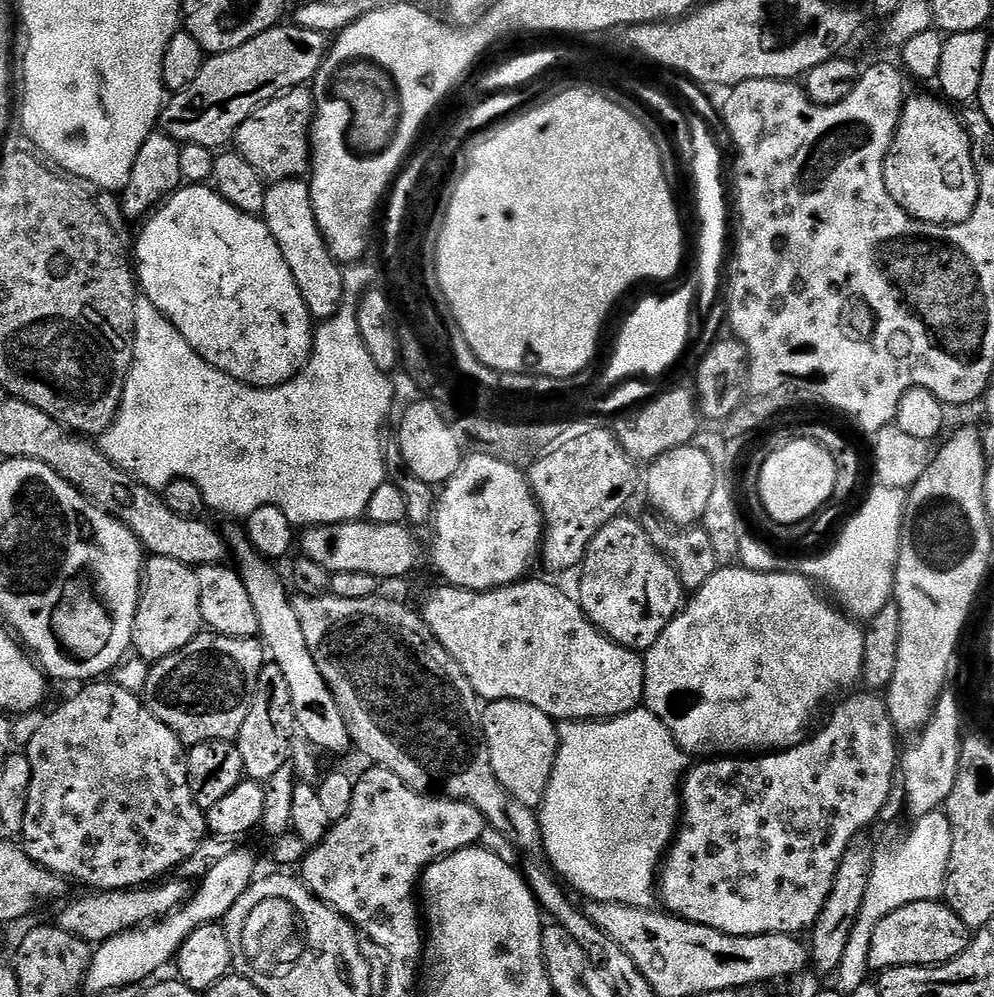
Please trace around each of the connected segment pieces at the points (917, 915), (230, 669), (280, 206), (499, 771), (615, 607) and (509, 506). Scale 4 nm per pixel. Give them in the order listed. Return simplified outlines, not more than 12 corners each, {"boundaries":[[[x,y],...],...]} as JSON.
{"boundaries":[[[940,900],[886,914],[868,966],[948,964],[970,929]],[[204,630],[142,699],[185,745],[235,741],[266,653]],[[304,178],[269,183],[262,219],[307,315],[345,303]],[[493,700],[482,731],[490,766],[539,809],[560,749],[557,721]],[[639,519],[594,534],[580,609],[647,653],[686,590]],[[465,455],[438,492],[432,564],[488,592],[529,575],[544,515],[515,463]]]}

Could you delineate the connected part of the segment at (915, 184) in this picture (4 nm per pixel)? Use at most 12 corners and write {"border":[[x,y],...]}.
{"border":[[909,95],[886,154],[890,198],[961,224],[978,202],[965,121]]}

